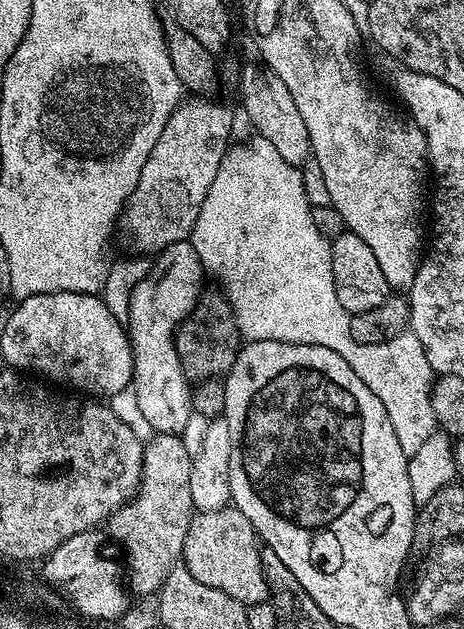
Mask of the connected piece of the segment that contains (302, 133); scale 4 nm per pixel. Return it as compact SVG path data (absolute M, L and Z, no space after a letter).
M265 63L246 64L242 68L242 108L246 111L246 116L250 119L250 124L255 129L257 135L263 136L272 146L276 146L276 151L284 162L295 166L302 166L307 159L312 156L310 151L310 139L308 138L308 126L304 126L304 118L300 118L300 110L296 110L296 101L292 99L292 90L284 86L284 81L280 79L280 74L276 74Z

